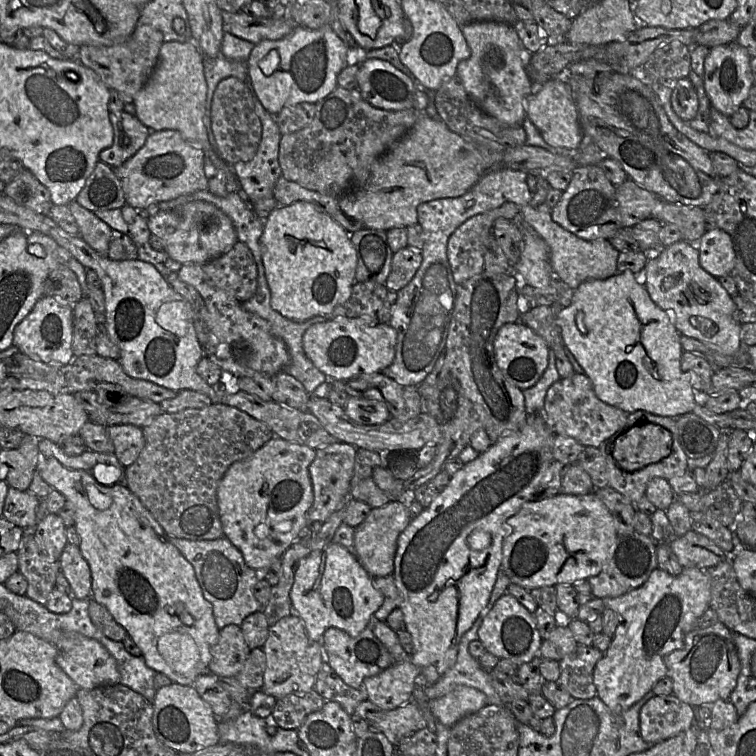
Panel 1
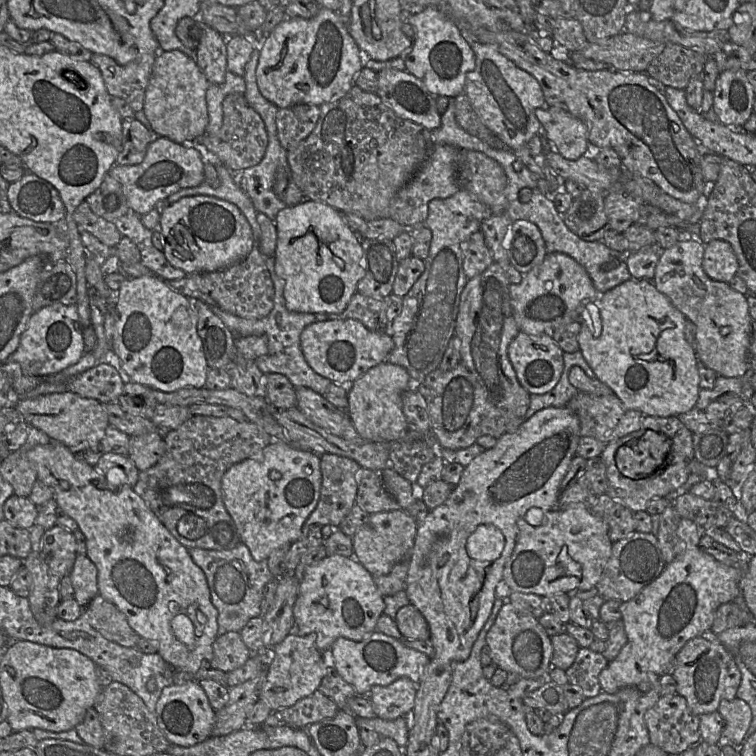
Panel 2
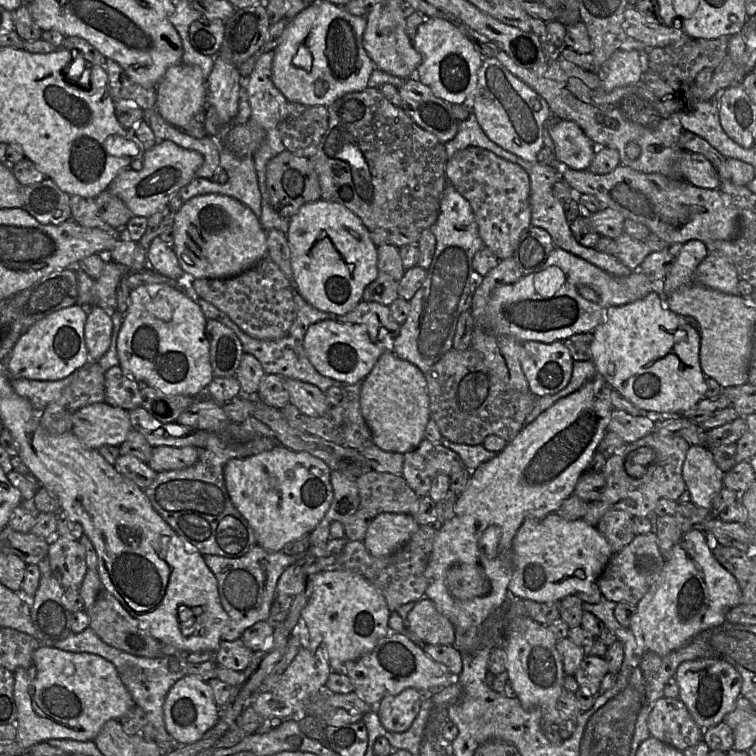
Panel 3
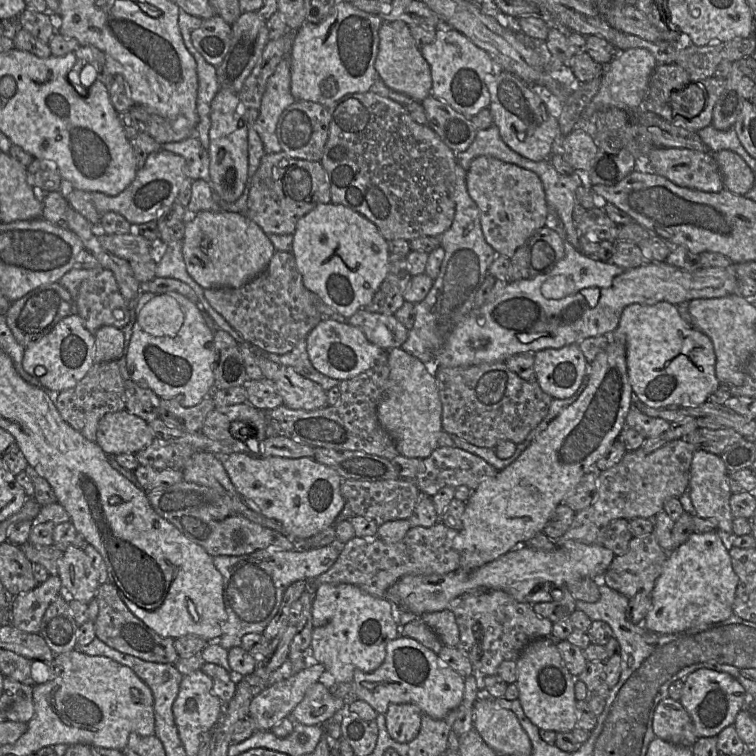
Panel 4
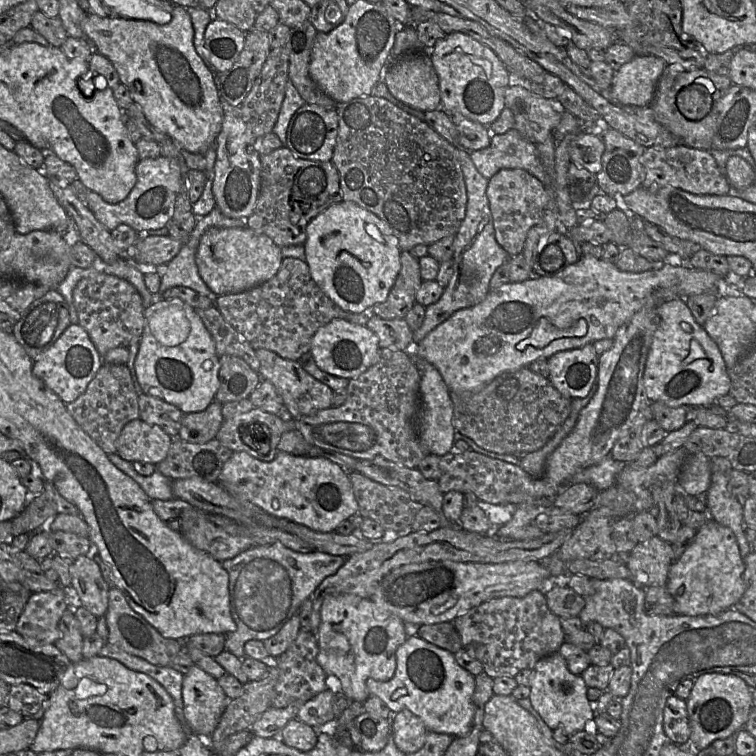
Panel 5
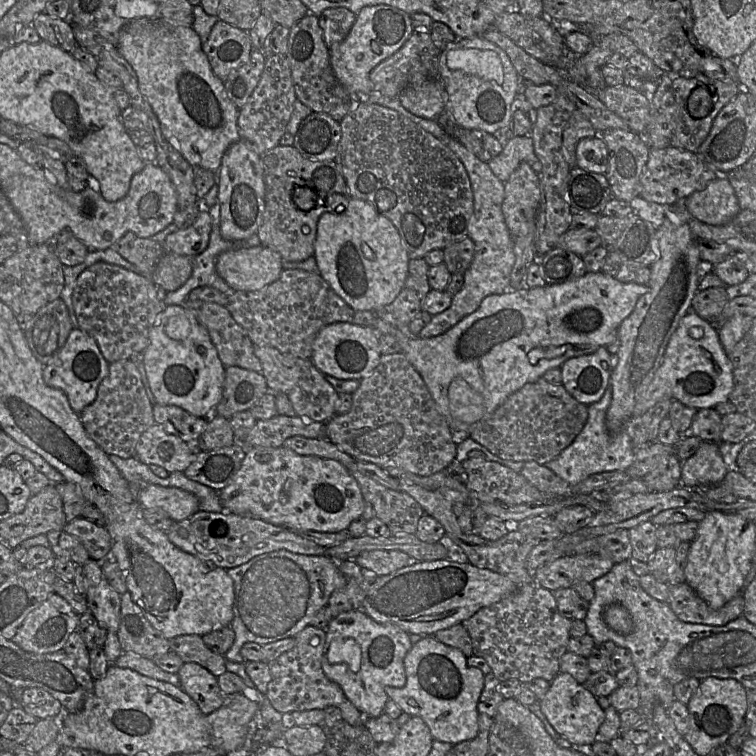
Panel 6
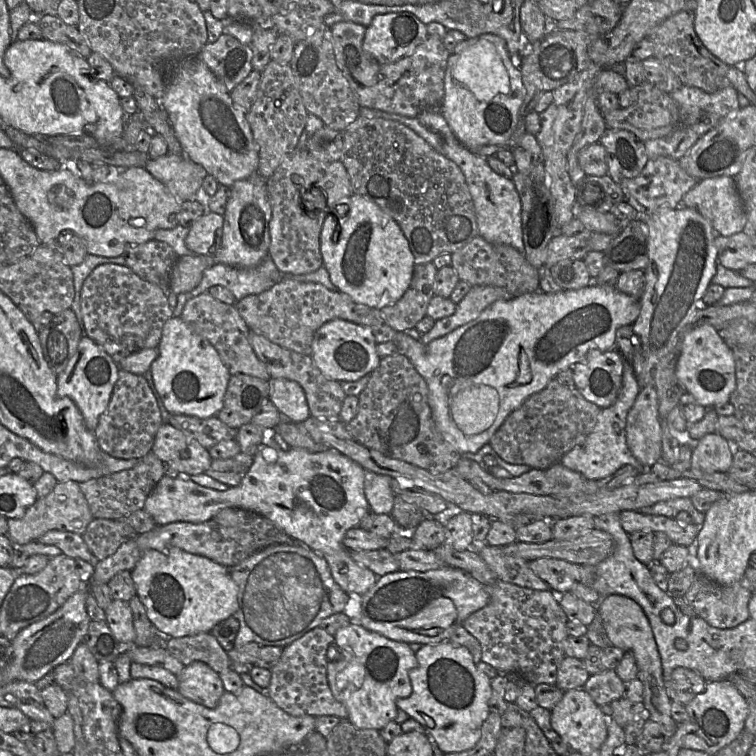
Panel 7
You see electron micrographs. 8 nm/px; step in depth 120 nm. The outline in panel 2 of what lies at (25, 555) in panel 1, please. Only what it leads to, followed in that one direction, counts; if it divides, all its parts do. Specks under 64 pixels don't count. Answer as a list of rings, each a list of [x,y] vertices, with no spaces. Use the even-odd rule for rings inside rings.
[[[33,551],[25,558],[23,566],[32,577],[30,595],[27,597],[34,618],[41,625],[50,625],[57,616],[57,606],[61,601],[60,580],[45,563],[40,553]]]

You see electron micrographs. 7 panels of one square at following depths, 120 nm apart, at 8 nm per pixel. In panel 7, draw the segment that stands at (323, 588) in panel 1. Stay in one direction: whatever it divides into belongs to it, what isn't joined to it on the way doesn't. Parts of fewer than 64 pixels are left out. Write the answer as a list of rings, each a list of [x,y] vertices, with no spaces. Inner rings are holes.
[[[359,623],[349,624],[334,634],[334,644],[338,648],[339,658],[327,663],[327,680],[334,697],[348,711],[348,721],[359,729],[380,731],[389,722],[395,721],[398,713],[396,701],[407,698],[412,693],[409,679],[410,670],[418,666],[415,653],[408,643],[388,639],[364,628]]]

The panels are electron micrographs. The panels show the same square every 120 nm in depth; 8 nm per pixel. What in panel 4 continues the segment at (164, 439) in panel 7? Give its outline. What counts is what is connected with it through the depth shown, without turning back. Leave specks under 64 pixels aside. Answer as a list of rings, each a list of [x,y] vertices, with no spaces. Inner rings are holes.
[[[125,410],[104,415],[95,442],[107,455],[135,454],[149,446],[155,436],[148,423]]]

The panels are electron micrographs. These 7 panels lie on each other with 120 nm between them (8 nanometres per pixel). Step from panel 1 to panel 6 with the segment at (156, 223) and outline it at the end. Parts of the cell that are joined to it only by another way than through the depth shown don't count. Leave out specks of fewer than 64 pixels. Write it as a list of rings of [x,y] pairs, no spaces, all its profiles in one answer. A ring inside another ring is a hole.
[[[263,245],[242,247],[219,254],[215,269],[236,292],[257,291],[280,277],[283,259]]]

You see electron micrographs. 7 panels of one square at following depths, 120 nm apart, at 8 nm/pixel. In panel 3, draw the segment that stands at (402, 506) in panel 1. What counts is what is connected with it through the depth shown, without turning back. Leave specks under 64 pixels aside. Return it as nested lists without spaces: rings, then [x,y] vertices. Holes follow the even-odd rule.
[[[381,513],[371,520],[363,543],[373,556],[390,555],[403,546],[419,527],[410,514]]]

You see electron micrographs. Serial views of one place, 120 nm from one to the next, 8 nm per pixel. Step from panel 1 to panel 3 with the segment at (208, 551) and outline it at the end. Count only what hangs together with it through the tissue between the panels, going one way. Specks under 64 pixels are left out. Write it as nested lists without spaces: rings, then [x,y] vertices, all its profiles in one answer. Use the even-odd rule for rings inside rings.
[[[259,545],[253,546],[245,555],[238,558],[219,555],[203,556],[205,563],[217,579],[220,602],[229,617],[221,634],[223,641],[237,640],[247,628],[259,621],[268,620],[279,577],[300,556],[287,555],[282,551],[267,551]]]

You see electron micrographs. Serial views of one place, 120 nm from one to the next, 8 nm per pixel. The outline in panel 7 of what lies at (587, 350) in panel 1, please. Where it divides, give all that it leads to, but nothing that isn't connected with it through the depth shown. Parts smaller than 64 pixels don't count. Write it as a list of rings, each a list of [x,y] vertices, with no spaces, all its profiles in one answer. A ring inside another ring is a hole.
[[[696,325],[688,329],[681,339],[676,376],[686,392],[691,394],[698,404],[713,408],[715,405],[726,403],[736,388],[733,350],[713,326]],[[645,386],[627,414],[628,448],[645,468],[661,460],[662,428],[658,406],[655,386]]]

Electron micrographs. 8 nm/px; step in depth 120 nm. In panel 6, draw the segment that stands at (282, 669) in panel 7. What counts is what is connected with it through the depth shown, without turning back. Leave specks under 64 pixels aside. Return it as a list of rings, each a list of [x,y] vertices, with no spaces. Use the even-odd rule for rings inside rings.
[[[306,626],[295,636],[294,647],[269,662],[271,679],[267,686],[266,698],[272,707],[281,714],[325,709],[335,706],[341,711],[342,719],[352,726],[363,725],[365,717],[345,697],[338,684],[329,680],[321,666],[326,632],[314,626]]]

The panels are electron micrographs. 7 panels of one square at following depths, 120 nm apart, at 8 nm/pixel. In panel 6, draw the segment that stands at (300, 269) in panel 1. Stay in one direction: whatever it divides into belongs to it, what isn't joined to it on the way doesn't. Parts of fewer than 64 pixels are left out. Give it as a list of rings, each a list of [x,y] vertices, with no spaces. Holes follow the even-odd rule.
[[[346,198],[347,207],[324,213],[317,223],[314,255],[320,276],[354,310],[376,311],[392,303],[404,286],[409,256],[396,227],[372,205]]]

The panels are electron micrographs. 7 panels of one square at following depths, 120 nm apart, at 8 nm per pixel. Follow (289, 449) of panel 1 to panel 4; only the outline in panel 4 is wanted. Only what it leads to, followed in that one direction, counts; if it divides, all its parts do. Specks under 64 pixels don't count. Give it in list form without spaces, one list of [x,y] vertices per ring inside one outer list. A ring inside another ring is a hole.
[[[233,452],[221,456],[220,461],[247,504],[263,516],[278,521],[285,535],[293,540],[305,540],[335,524],[345,507],[341,493],[343,479],[333,468],[313,458],[258,458]]]

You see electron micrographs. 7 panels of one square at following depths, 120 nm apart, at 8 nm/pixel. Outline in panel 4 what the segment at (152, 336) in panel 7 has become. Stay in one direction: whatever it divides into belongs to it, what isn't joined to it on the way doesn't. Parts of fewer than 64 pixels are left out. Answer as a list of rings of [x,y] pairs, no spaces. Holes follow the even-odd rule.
[[[106,268],[80,284],[76,304],[78,315],[93,335],[102,326],[122,330],[130,321],[129,303],[121,295],[114,274]]]

